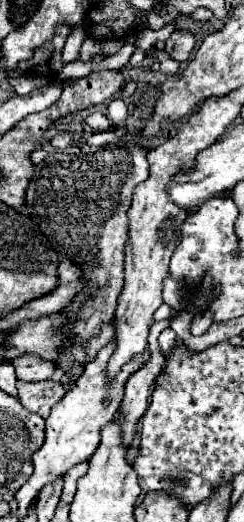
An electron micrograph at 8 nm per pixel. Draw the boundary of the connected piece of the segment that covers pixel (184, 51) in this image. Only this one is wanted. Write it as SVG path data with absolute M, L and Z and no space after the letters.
M176 30L168 40L166 40L166 46L164 46L164 52L176 60L176 62L186 62L194 50L194 36L190 32L180 32Z

